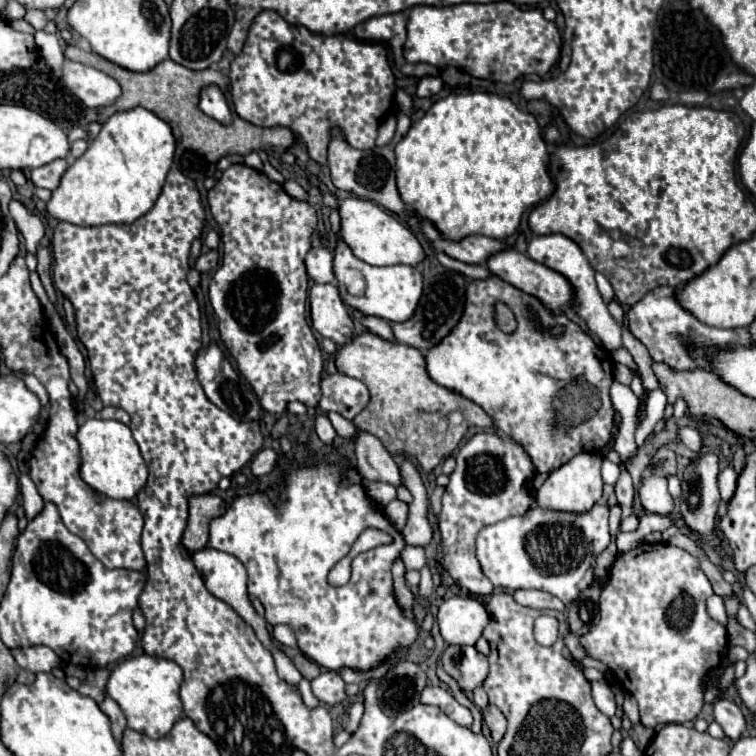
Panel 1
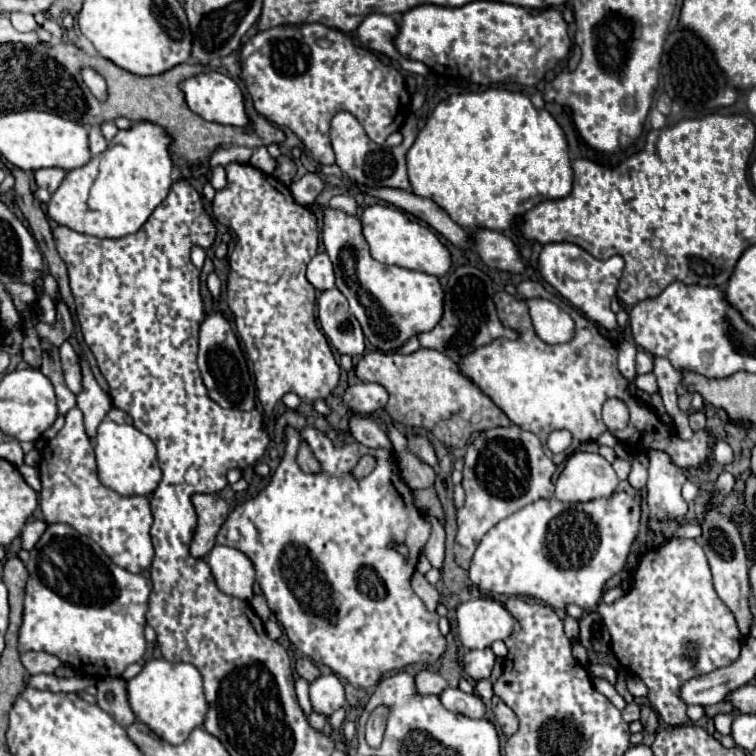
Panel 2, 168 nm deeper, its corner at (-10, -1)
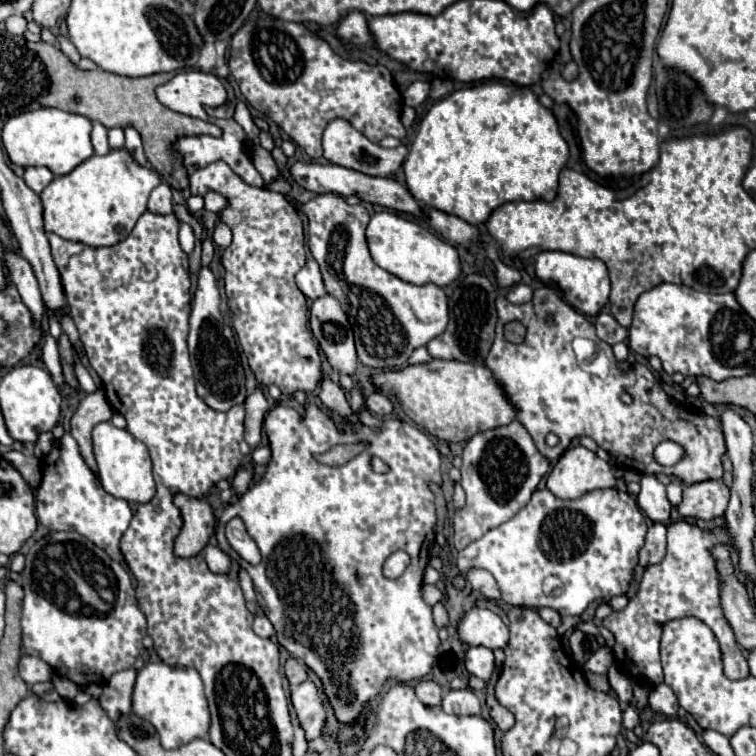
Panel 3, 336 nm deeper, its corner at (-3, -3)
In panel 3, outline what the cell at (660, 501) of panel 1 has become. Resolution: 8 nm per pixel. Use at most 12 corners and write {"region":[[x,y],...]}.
{"region":[[655,475],[641,477],[637,505],[651,521],[669,521],[671,503]]}

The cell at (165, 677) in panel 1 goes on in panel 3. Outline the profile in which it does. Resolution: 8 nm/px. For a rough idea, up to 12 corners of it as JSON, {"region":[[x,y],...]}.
{"region":[[191,667],[139,669],[133,713],[165,749],[207,737],[209,709]]}

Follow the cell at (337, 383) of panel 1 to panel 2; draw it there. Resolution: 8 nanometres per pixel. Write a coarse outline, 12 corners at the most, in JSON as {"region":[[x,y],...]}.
{"region":[[378,383],[348,387],[344,399],[354,413],[386,407],[388,391]]}

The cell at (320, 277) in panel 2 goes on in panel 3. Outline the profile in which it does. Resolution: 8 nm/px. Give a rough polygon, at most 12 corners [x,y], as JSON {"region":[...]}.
{"region":[[313,257],[295,275],[307,299],[327,293]]}

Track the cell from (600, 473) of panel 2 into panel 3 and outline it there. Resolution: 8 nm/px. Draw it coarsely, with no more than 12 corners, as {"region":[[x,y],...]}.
{"region":[[583,445],[567,449],[547,477],[559,499],[609,489],[607,461]]}

